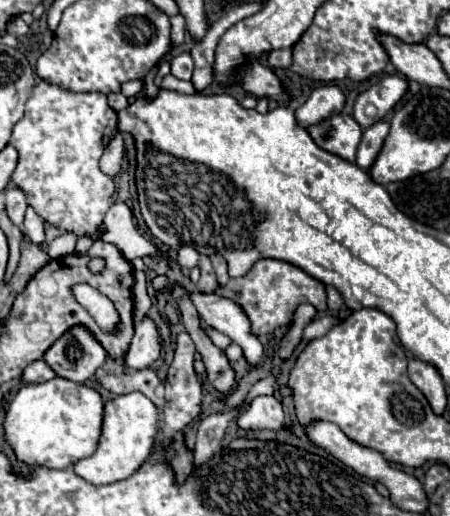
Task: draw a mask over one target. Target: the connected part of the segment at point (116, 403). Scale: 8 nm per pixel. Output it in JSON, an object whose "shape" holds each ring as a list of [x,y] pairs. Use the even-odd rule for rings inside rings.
{"shape":[[[142,393],[118,395],[112,401],[106,401],[106,415],[102,423],[102,439],[98,451],[92,457],[78,461],[72,469],[82,479],[94,485],[108,485],[122,479],[128,479],[140,469],[140,465],[150,457],[154,447],[154,437],[158,433],[158,409]]]}

